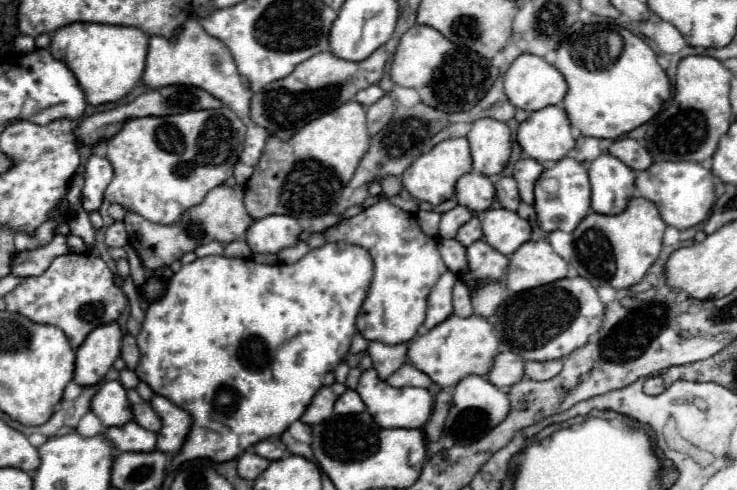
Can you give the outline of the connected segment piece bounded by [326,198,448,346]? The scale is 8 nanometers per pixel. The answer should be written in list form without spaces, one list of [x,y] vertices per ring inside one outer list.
[[[380,198],[358,216],[328,228],[326,238],[328,242],[344,240],[360,244],[372,254],[374,278],[356,320],[358,332],[366,340],[376,340],[388,346],[410,342],[426,318],[426,298],[432,286],[448,270],[440,256],[438,240],[426,236],[418,226],[416,216],[394,206],[390,198]]]

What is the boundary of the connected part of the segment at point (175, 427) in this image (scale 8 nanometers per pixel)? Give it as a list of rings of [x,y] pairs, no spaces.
[[[158,394],[150,400],[150,404],[162,418],[162,430],[158,432],[156,448],[166,454],[178,454],[190,432],[192,416],[174,402],[170,402],[168,398]]]

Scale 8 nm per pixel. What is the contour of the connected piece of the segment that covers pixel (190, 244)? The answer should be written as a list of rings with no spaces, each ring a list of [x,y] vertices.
[[[220,184],[220,186],[212,188],[200,204],[184,210],[182,218],[176,224],[154,224],[154,222],[148,222],[146,218],[142,218],[140,214],[136,214],[132,210],[128,210],[126,218],[124,218],[130,244],[138,252],[142,264],[150,270],[170,266],[174,260],[182,258],[182,254],[192,252],[198,246],[208,244],[212,240],[222,242],[222,244],[242,240],[244,232],[248,230],[248,226],[252,222],[254,220],[250,218],[250,214],[244,208],[244,188],[238,184],[236,186]]]

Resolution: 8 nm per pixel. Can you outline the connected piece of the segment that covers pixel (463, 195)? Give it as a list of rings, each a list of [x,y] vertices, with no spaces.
[[[468,172],[456,182],[458,204],[470,208],[472,212],[488,210],[494,202],[494,184],[488,176],[478,172]]]

